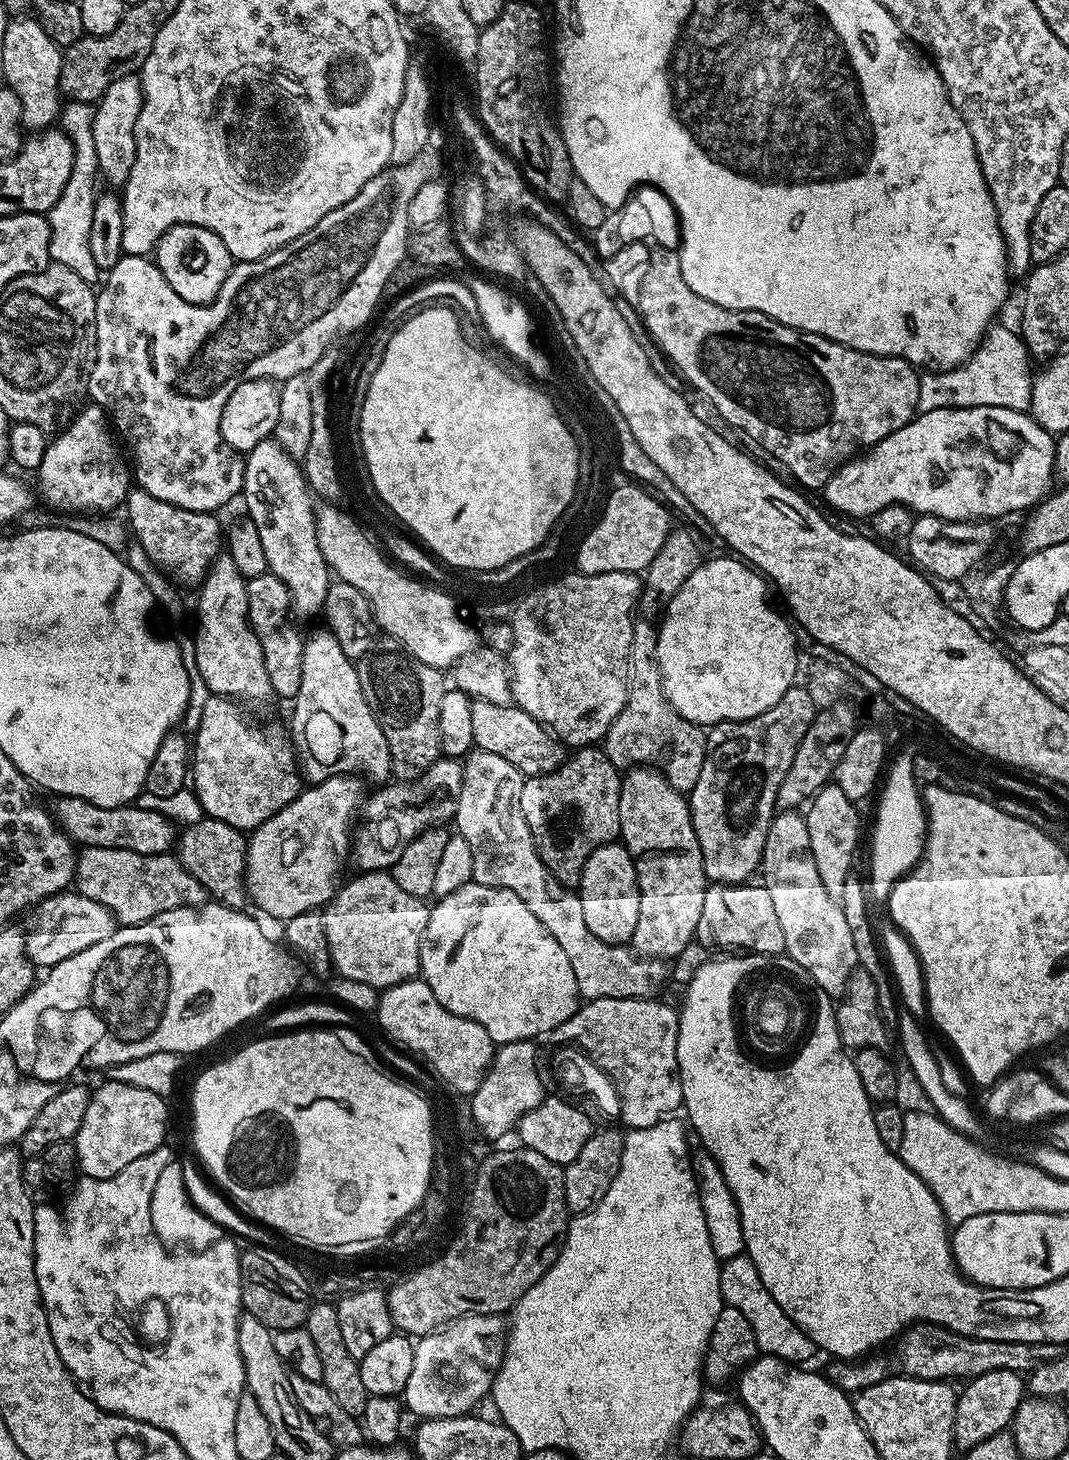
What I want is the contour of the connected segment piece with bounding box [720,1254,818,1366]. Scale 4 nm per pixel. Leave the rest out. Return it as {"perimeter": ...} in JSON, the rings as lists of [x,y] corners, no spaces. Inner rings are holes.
{"perimeter":[[[741,1254],[721,1263],[720,1293],[727,1307],[742,1310],[742,1314],[746,1314],[746,1322],[750,1322],[756,1335],[756,1347],[763,1355],[787,1360],[793,1366],[803,1365],[803,1360],[817,1355],[815,1342],[788,1317],[786,1310],[778,1306],[778,1302],[774,1302],[770,1290],[762,1286],[762,1278],[758,1278],[758,1270],[748,1255]]]}

